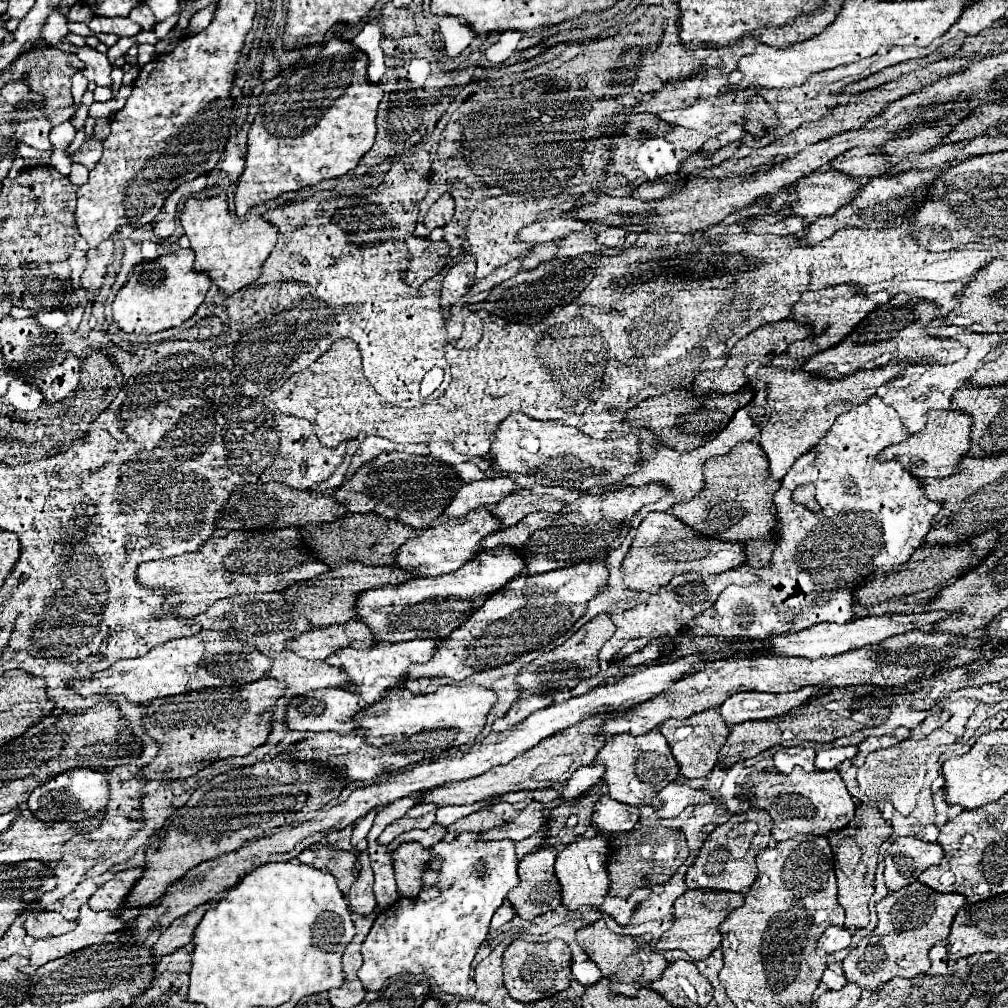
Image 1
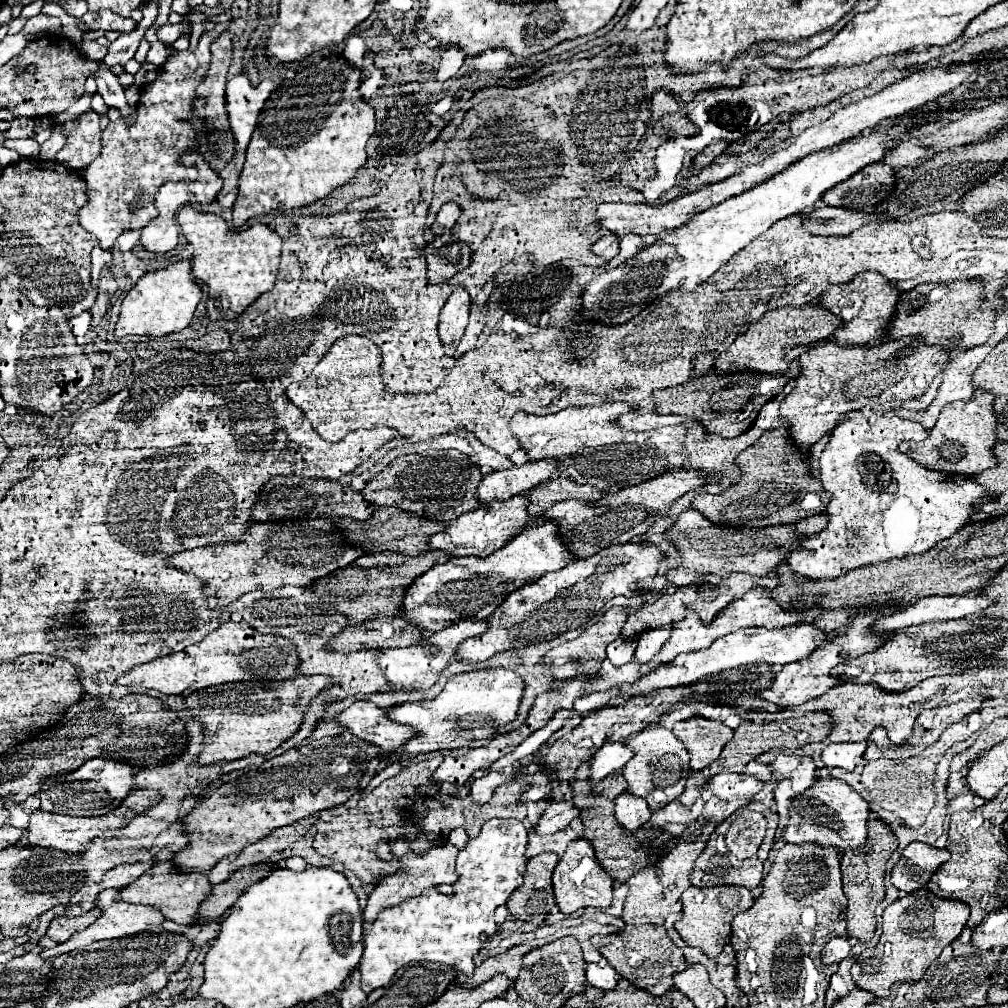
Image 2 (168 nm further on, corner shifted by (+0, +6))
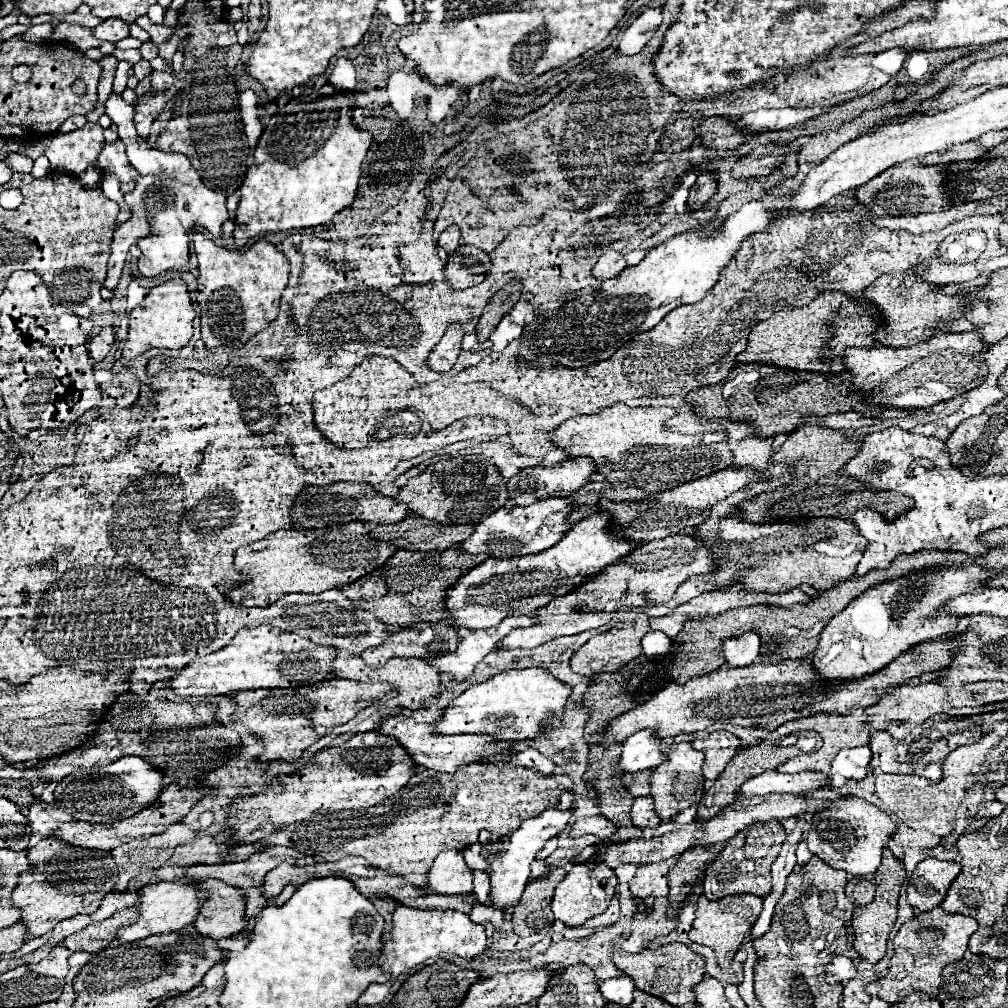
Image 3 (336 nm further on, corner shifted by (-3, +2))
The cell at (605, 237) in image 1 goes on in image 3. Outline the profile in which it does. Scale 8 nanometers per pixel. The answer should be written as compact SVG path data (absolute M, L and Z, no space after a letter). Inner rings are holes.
M606 251L600 259L598 259L598 263L594 265L594 269L592 269L592 275L596 277L596 279L600 279L600 281L606 281L606 279L612 279L612 277L616 277L616 275L620 275L622 271L626 269L626 261L624 261L624 257L618 253L618 251Z

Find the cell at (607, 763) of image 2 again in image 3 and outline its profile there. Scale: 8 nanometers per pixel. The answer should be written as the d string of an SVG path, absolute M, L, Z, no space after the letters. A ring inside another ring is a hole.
M652 729L638 731L630 735L624 741L620 767L628 773L642 771L642 769L654 769L656 765L662 765L666 761L666 753L662 751L662 739L652 733Z

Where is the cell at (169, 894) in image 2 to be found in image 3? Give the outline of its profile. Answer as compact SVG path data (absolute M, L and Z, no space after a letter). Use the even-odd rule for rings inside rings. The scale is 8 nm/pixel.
M218 879L202 881L198 887L210 891L210 899L202 905L194 921L196 931L212 939L228 939L246 931L246 897L242 889Z

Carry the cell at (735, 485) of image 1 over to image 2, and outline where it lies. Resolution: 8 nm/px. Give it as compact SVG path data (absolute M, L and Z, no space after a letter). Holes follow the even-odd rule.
M785 427L769 429L769 433L763 433L759 441L755 441L749 449L741 451L737 457L737 471L741 473L741 481L737 485L731 485L731 489L725 489L725 493L719 495L699 495L693 499L691 509L699 511L703 517L709 517L709 521L717 525L733 525L733 527L773 527L773 525L789 525L797 523L803 517L823 513L829 495L825 493L821 481L813 479L809 473L809 455L797 451L787 437Z

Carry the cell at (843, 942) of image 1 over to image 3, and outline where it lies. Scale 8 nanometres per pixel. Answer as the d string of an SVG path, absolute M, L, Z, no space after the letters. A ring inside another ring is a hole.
M834 957L828 965L826 965L826 981L836 985L836 983L846 983L850 979L856 977L856 967L848 957Z

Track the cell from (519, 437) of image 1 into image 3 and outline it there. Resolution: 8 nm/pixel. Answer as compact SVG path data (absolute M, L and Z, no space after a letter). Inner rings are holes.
M614 403L598 415L574 417L550 433L556 447L570 455L594 459L606 481L628 481L648 493L734 467L728 449L728 431L722 419L706 421L696 413L678 413L672 407L628 407Z

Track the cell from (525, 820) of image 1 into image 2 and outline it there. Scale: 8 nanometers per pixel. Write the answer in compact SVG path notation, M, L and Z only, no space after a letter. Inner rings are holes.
M549 801L549 807L541 815L541 819L533 827L533 831L537 835L555 833L555 831L565 829L569 825L569 821L575 819L575 817L579 817L579 809L577 807L573 807L573 805L565 803L565 801Z

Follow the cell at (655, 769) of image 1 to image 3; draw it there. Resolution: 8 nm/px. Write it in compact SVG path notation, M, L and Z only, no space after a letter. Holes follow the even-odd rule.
M672 743L666 745L664 753L668 755L668 761L660 767L654 769L650 777L650 797L656 803L656 813L660 819L672 819L678 815L682 809L694 805L700 801L704 795L704 775L702 775L702 765L704 765L704 753L696 751L690 743Z

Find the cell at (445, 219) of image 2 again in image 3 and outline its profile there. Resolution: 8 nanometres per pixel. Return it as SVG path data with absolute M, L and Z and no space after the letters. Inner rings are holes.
M452 225L450 229L446 229L446 231L440 235L438 245L440 245L448 255L452 255L452 253L458 249L458 245L460 245L460 231L458 231L458 227Z

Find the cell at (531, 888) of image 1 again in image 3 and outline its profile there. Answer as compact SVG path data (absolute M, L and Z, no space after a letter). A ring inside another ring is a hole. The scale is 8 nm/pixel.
M552 867L548 877L534 879L526 885L520 903L514 907L512 925L514 933L520 937L546 933L554 923L554 913L550 909L554 889L566 875L564 867Z

